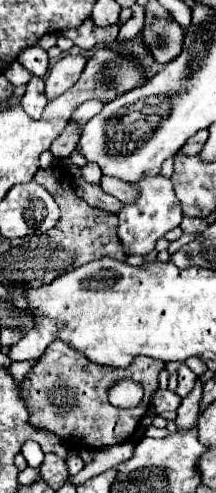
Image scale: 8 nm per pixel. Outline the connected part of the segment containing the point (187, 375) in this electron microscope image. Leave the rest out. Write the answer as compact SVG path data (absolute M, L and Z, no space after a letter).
M181 365L181 367L179 367L179 385L177 385L175 393L177 393L179 397L187 397L189 391L193 389L195 381L197 381L197 375L195 375L187 365Z

